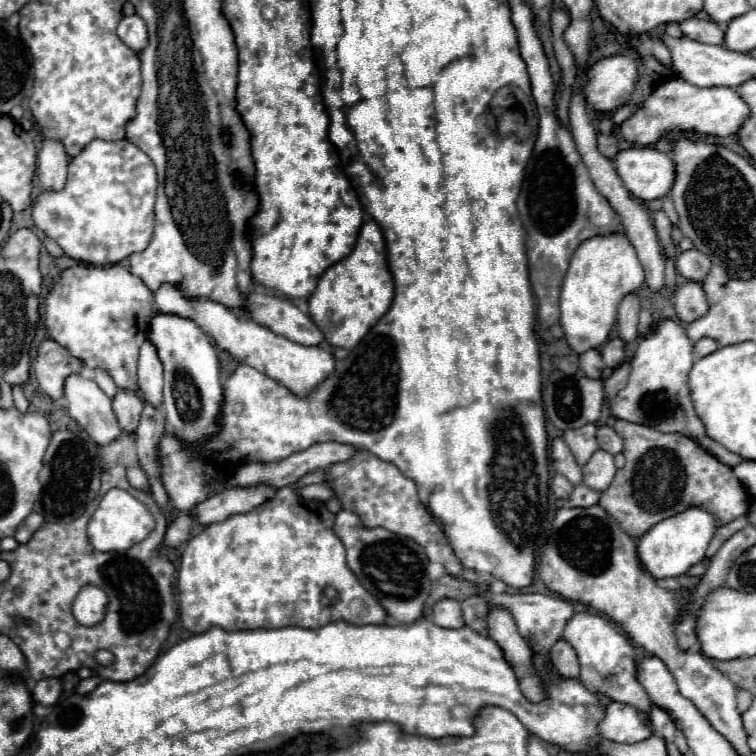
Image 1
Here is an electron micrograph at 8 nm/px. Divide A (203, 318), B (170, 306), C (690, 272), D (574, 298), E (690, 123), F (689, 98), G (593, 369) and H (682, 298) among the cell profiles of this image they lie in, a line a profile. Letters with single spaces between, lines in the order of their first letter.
A B
C
D
E F
G
H

